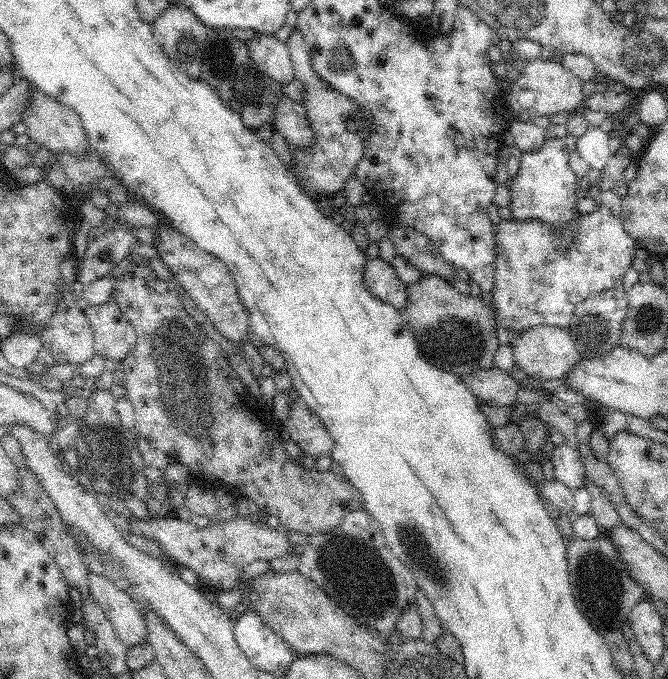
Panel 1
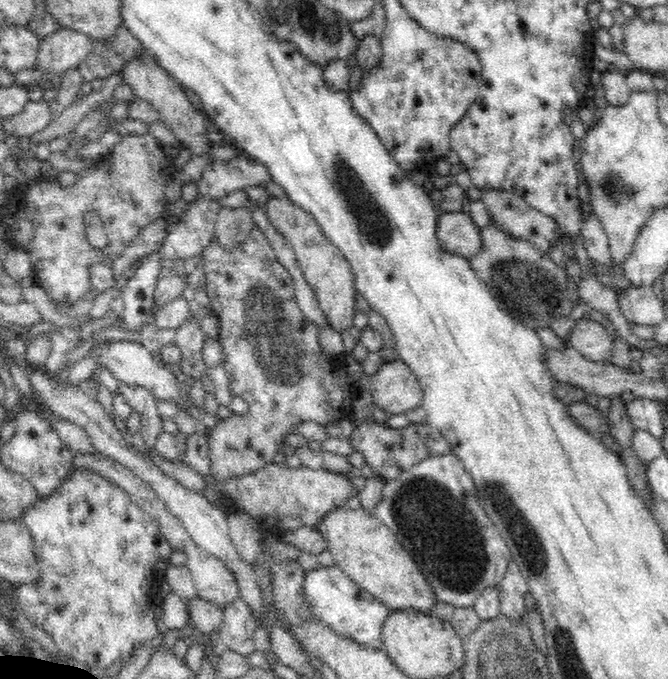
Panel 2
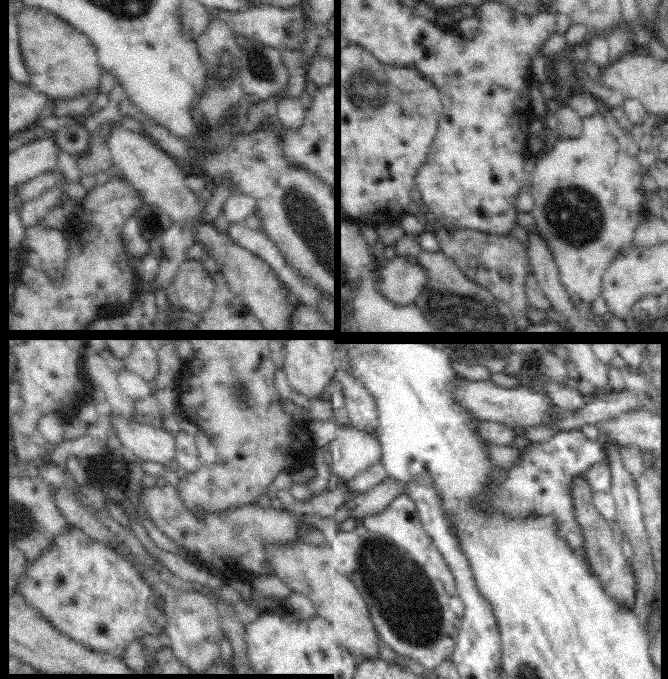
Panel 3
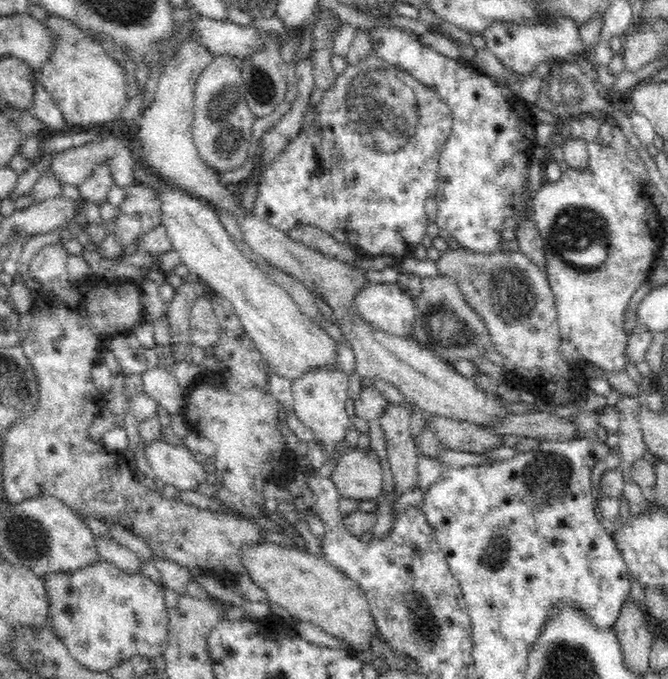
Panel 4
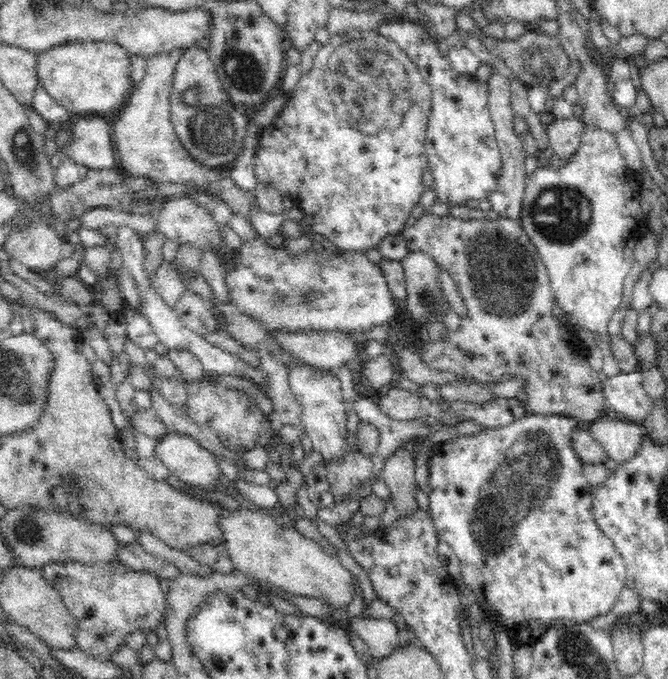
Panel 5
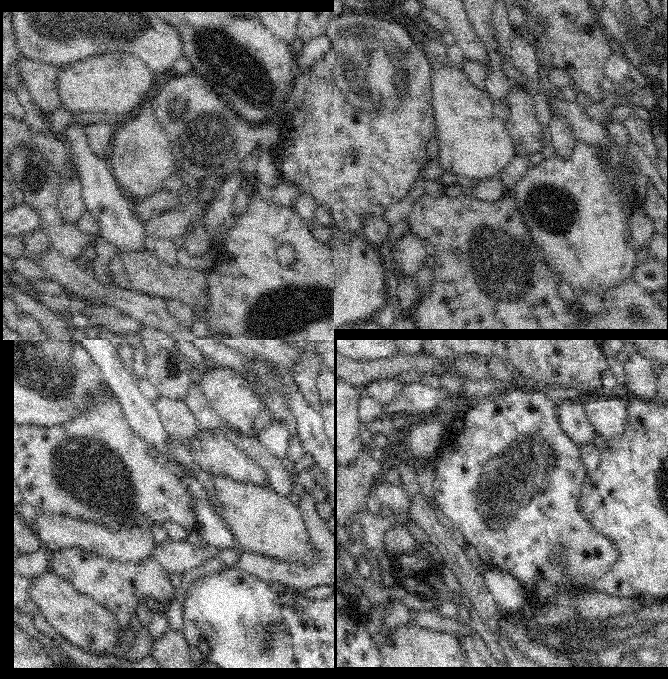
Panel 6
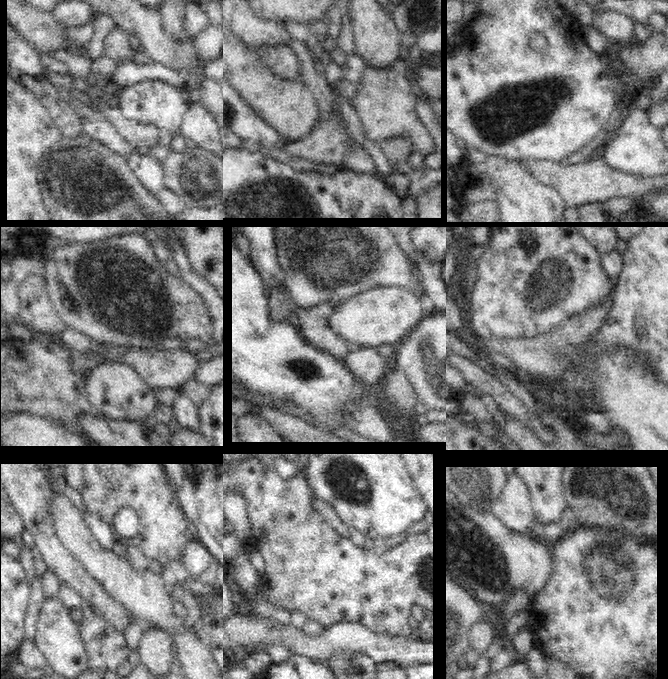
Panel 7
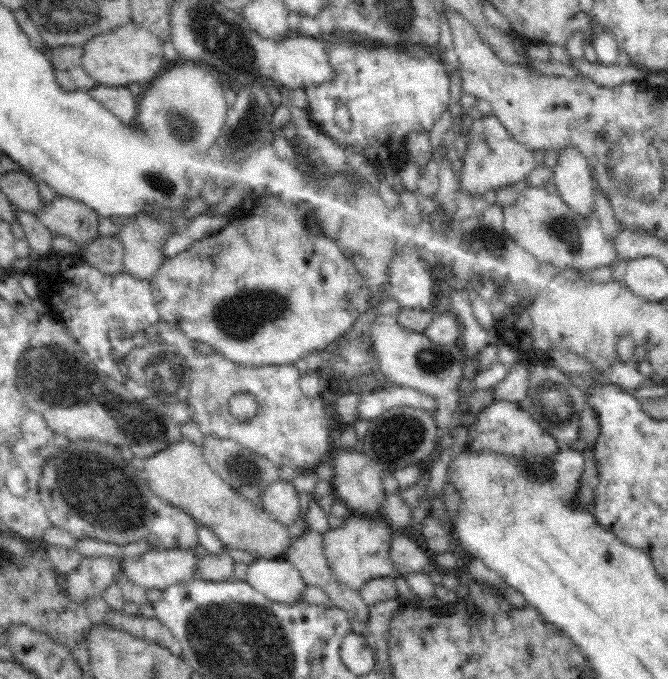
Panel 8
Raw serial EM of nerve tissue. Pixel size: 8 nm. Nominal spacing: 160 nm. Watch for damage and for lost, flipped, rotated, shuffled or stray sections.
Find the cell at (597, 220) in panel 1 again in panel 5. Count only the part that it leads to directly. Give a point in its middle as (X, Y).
(666, 289)

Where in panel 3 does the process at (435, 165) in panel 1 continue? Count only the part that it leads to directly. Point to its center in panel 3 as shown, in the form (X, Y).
(477, 163)

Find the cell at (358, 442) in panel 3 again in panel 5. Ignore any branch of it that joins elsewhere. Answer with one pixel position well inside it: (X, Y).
(354, 470)

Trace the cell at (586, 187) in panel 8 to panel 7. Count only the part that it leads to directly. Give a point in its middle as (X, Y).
(156, 649)

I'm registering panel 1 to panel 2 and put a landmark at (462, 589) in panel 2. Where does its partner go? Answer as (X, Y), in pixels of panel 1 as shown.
(381, 635)

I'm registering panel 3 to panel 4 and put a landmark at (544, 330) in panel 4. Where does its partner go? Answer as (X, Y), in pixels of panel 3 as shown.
(539, 301)

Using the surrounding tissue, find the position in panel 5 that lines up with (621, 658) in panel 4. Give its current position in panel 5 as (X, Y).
(617, 635)

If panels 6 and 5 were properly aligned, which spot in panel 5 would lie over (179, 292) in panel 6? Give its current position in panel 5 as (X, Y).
(176, 280)

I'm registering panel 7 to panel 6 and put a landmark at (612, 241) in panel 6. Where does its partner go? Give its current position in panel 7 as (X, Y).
(408, 506)

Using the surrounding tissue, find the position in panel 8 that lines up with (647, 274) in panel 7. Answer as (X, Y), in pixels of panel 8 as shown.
(618, 479)

